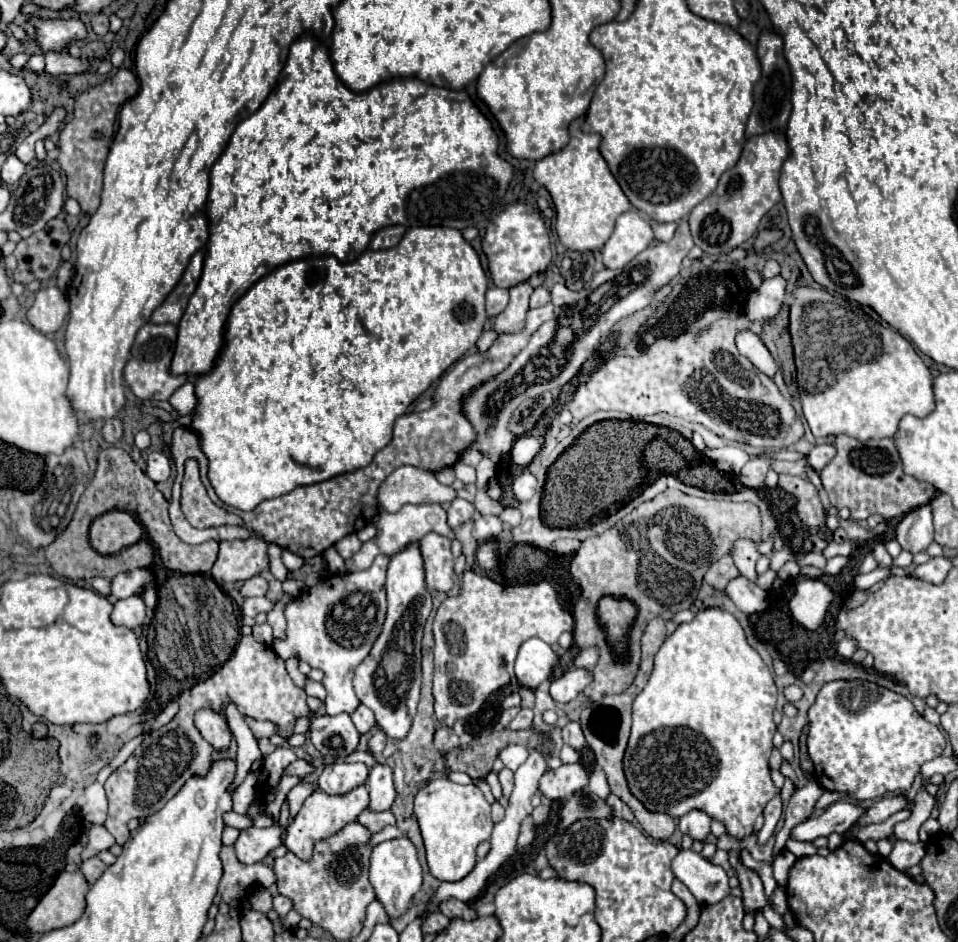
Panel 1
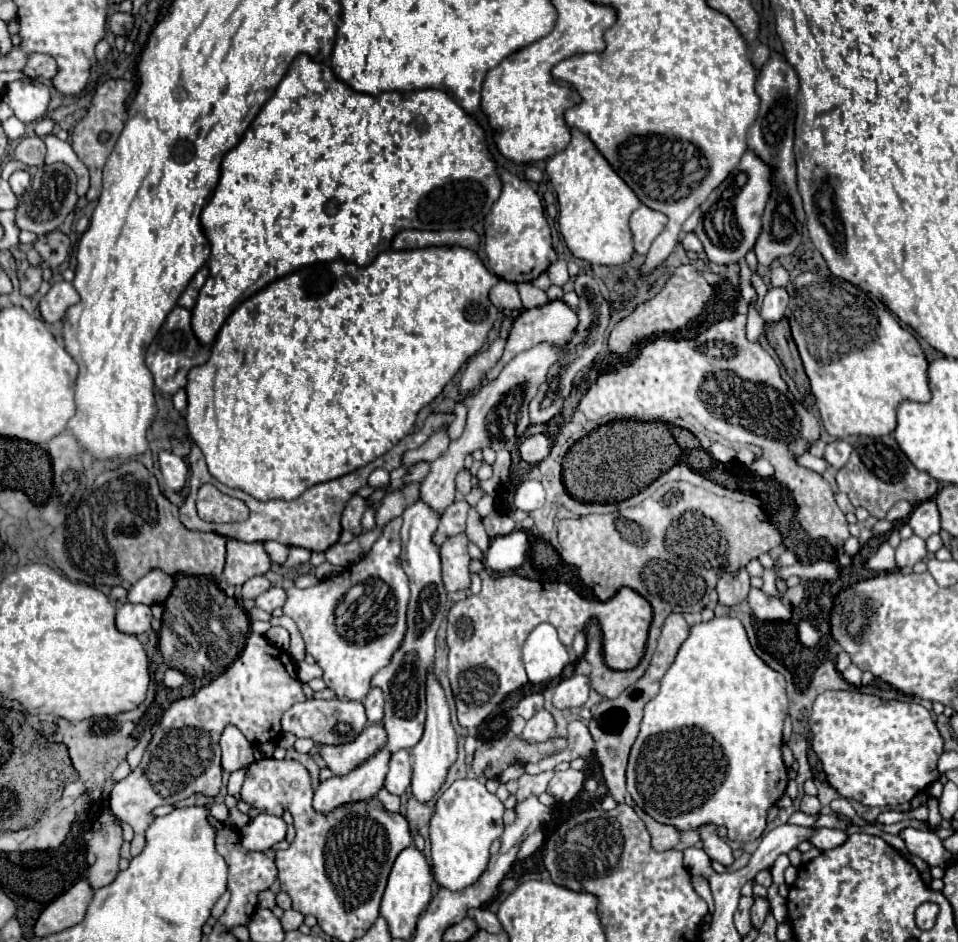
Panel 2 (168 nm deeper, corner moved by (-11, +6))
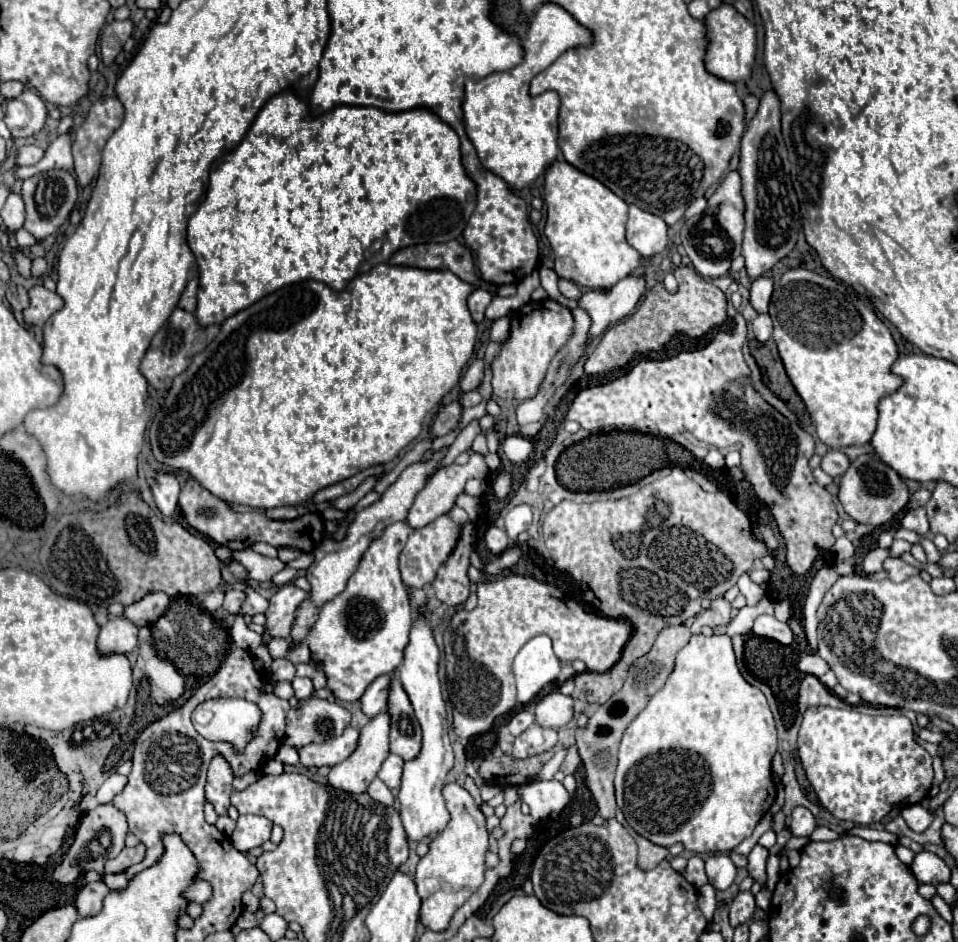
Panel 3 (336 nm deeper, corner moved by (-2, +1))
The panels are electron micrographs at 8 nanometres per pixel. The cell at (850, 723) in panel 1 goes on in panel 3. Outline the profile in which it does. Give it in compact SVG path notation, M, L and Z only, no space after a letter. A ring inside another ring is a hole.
M809 707L799 729L799 759L821 805L843 821L871 825L893 807L921 803L931 789L931 755L915 741L905 715L863 715L833 707Z

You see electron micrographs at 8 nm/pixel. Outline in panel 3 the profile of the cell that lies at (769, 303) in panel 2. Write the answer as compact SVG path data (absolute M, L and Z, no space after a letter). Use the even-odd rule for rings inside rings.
M765 313L765 315L757 315L757 319L753 321L753 333L755 333L755 339L759 343L765 343L771 333L773 333L773 321L771 317Z

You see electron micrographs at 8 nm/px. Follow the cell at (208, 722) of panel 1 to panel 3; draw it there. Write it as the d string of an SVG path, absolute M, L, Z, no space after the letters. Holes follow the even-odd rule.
M215 757L209 765L207 785L205 785L205 799L213 805L217 815L227 815L229 795L231 795L233 771L223 757Z

